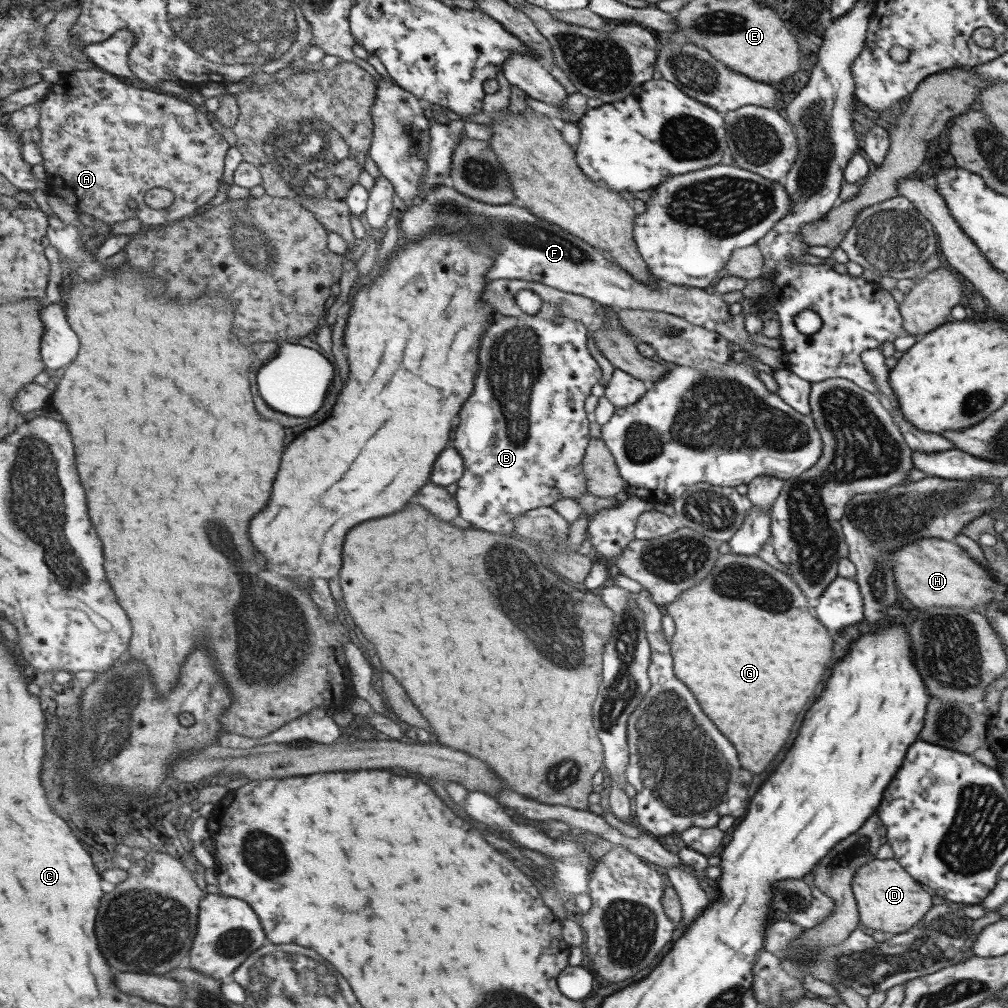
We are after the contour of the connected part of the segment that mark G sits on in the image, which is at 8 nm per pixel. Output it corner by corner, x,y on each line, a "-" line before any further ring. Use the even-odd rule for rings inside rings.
723,554
719,555
715,566
711,568
711,580
706,577
701,580
699,584
680,592
677,600
663,606
665,612
675,624
675,634
671,637
670,641
673,646
673,658
677,658
677,678
681,678
681,682
693,692
697,704
701,706
701,710
705,712
705,716
717,726
717,730
733,744
733,748
737,750
737,758
739,758
739,764
741,768
753,772
753,774
759,774
761,770
765,770
765,766
775,758
775,754
781,750
781,746
787,742
789,738
789,732
791,732
791,726
797,718
797,714
801,712
801,708
805,706
805,700
809,700
809,696
813,694
815,686
821,682
823,678
823,672
825,672
825,664
829,662
831,658
831,640
827,636
827,630
823,628
821,622
815,620
814,614
807,612
807,607
810,605
807,598
802,594
797,587
797,584
789,577
785,576
783,572
771,568
760,560
758,556
745,556
743,554
-
753,602
753,604
751,604
-
789,606
795,606
799,610
787,610
-
761,608
777,608
777,612
767,612
767,610
761,610

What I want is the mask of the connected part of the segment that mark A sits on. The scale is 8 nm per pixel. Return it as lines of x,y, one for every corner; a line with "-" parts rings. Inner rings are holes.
90,65
61,73
60,80
50,85
38,109
41,138
36,145
40,149
45,179
50,186
46,192
54,193
59,201
75,211
93,215
108,226
131,218
138,218
141,225
181,221
209,204
221,188
225,156
231,146
213,128
209,116
199,112
197,104
183,102
157,89
135,88
123,77
96,70
94,65
-
156,188
173,190
174,203
166,211
151,208
146,203
147,194

